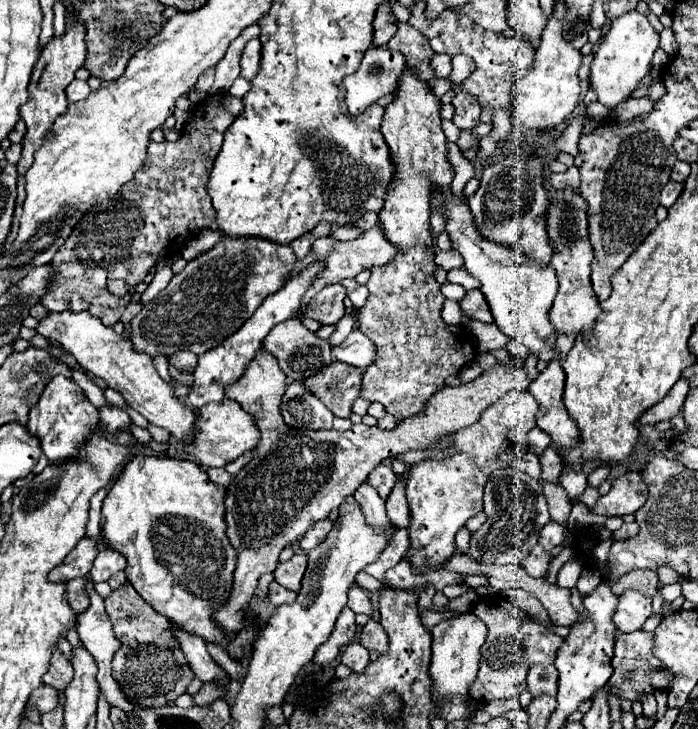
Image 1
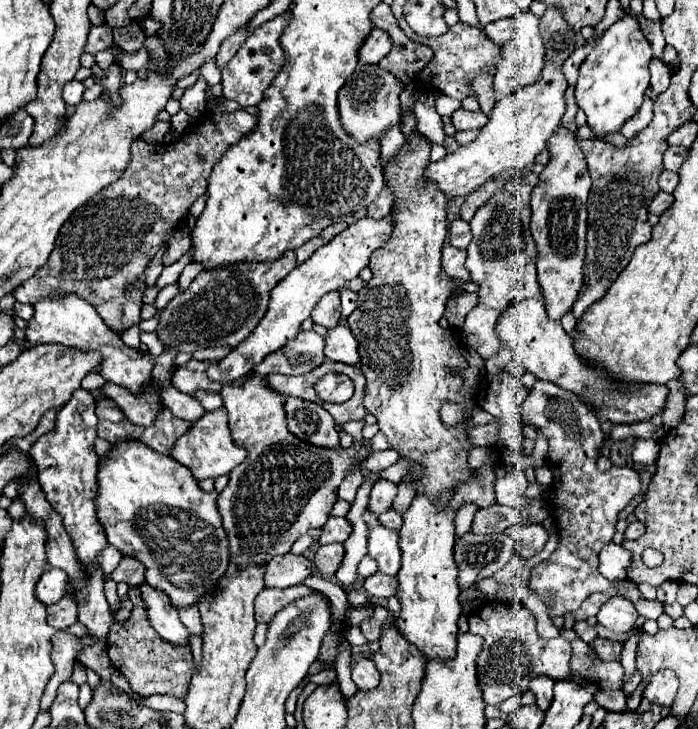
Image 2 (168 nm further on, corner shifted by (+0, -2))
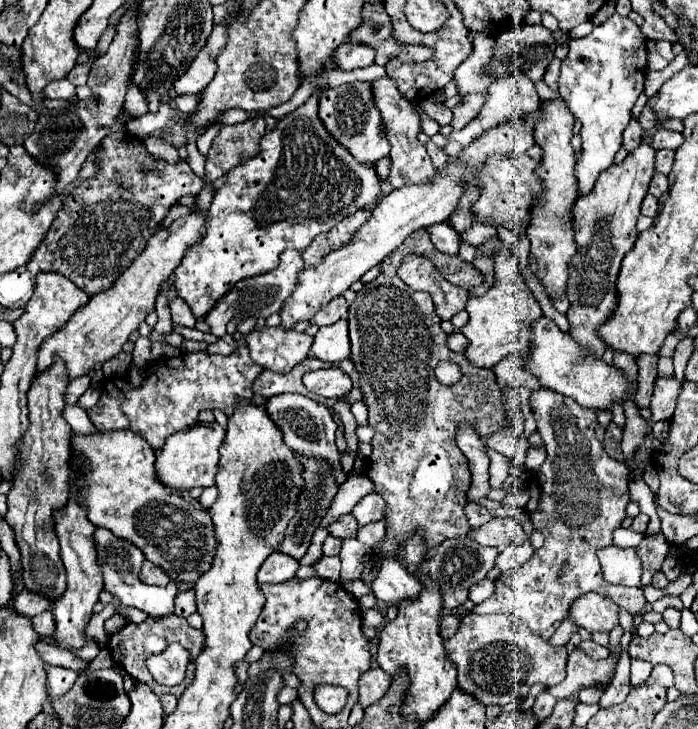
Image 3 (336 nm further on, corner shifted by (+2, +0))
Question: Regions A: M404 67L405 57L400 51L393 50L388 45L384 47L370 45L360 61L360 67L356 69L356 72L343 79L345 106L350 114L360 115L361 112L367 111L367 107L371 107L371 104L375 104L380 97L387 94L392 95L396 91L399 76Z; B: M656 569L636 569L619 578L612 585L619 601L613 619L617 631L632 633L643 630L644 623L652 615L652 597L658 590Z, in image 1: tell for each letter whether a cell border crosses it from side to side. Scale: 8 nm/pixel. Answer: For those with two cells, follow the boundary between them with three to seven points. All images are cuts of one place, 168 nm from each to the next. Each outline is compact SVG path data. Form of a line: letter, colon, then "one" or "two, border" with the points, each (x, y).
A: one
B: two, border (619, 595), (625, 589), (631, 588), (637, 589), (651, 597)

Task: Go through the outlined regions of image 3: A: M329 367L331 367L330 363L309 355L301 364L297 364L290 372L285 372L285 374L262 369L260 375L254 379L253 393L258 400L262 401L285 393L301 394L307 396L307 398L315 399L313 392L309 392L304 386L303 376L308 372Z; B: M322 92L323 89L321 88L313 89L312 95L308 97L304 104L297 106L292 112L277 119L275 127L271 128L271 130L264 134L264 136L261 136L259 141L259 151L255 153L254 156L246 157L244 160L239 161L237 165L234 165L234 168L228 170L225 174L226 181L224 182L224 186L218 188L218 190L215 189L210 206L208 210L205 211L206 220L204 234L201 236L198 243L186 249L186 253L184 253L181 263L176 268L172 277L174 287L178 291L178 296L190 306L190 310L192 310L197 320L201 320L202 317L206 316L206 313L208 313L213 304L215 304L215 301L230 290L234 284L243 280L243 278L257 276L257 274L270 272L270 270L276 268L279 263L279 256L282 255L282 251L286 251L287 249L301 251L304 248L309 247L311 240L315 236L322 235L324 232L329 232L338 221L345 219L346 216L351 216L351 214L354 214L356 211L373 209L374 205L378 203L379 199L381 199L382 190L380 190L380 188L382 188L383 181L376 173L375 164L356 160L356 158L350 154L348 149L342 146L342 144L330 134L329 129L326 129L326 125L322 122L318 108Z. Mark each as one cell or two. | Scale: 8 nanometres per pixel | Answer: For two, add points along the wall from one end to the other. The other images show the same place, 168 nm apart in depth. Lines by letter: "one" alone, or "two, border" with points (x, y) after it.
A: one
B: one

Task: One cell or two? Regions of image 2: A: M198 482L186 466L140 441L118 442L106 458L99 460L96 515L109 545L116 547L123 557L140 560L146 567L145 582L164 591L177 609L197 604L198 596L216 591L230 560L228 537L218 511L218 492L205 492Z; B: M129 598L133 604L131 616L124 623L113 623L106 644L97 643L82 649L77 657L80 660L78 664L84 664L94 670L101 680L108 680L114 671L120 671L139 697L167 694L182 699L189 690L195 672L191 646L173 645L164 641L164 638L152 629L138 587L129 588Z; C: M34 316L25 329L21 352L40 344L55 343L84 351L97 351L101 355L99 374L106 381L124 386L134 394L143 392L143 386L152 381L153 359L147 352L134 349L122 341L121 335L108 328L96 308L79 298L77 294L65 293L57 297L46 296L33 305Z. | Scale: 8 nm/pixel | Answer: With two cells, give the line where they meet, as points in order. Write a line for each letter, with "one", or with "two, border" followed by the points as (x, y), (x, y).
A: one
B: two, border (106, 644), (107, 656), (117, 670)
C: one

